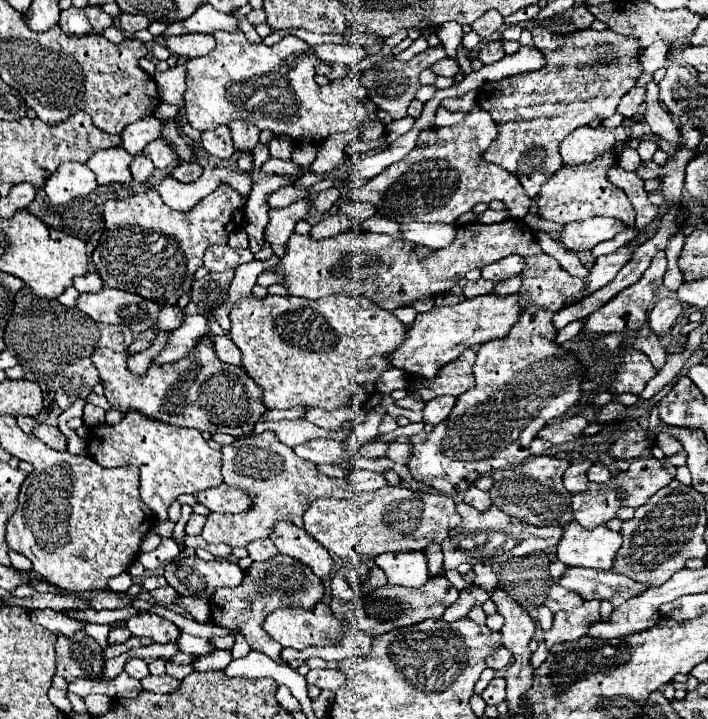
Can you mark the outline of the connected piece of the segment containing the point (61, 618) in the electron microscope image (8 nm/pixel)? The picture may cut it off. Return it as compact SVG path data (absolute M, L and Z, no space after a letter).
M43 609L43 611L33 611L31 619L35 623L41 623L43 627L47 627L49 631L55 631L57 635L75 635L79 629L83 629L81 621L69 619L59 611L51 611L51 609Z

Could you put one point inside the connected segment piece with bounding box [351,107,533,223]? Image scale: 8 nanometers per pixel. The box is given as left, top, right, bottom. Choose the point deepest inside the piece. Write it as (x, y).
(444, 176)

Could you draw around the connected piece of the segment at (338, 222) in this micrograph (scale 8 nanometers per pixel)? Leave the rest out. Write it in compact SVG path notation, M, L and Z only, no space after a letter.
M331 215L331 217L319 221L313 227L311 233L309 233L309 237L315 239L315 241L319 241L319 239L325 239L325 237L333 237L333 235L339 235L343 231L349 231L353 227L355 227L355 223L349 217L345 217L345 215Z

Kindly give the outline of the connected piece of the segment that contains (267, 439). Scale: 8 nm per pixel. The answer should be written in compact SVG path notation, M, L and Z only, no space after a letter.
M261 433L257 437L247 437L233 441L221 449L223 453L223 479L233 487L241 487L253 499L247 513L231 515L209 515L201 537L207 543L225 543L229 547L245 547L255 539L267 539L275 523L289 521L303 527L303 513L319 497L353 497L357 489L345 479L331 479L317 471L317 465L305 461L293 453L291 447L283 445L273 433Z

